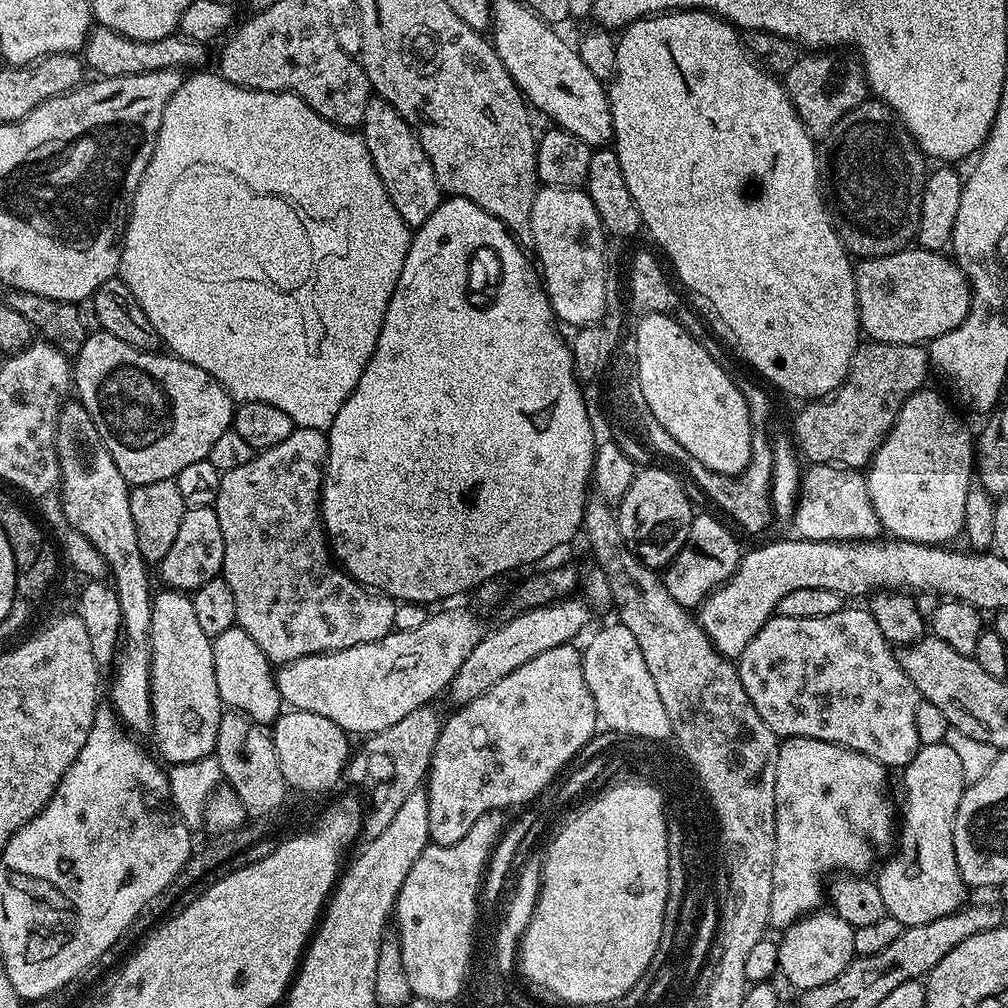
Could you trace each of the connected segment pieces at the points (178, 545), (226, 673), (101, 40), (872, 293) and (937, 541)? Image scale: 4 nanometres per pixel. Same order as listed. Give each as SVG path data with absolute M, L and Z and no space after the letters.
M215 507L187 509L182 518L182 526L178 526L178 534L170 550L166 550L166 558L158 565L160 580L165 589L189 594L196 592L206 582L217 579L224 567L224 543L222 542L222 526L218 526L218 514Z
M239 626L222 630L212 637L214 650L214 679L218 682L221 705L233 712L241 712L256 724L268 726L282 711L282 701L276 685L276 673L271 660L262 654L262 646Z
M103 26L93 27L87 40L84 41L82 59L89 69L92 68L97 77L129 76L130 74L146 74L158 70L196 70L208 60L209 49L196 40L188 40L185 36L173 34L157 40L135 40L126 38L120 32L115 32Z
M909 246L894 254L869 256L855 265L860 327L869 341L927 346L967 318L972 288L955 259L944 255Z
M919 390L900 408L896 422L881 442L866 472L870 502L889 537L915 544L944 546L964 531L966 494L974 483L974 436L936 392Z

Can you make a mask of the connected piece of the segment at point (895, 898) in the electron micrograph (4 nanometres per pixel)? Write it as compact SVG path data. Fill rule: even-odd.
M947 742L943 744L926 744L921 747L906 769L908 775L908 793L904 796L904 821L898 824L898 840L896 856L892 856L884 864L878 877L881 900L885 904L887 915L898 918L909 928L934 922L936 918L950 915L963 908L969 899L970 892L958 870L958 862L954 858L954 818L958 806L962 802L962 794L966 787L962 758L950 750Z

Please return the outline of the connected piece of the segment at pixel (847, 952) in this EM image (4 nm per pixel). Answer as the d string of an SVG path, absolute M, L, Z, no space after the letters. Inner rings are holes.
M817 910L808 913L800 920L783 929L778 940L778 972L785 976L796 990L826 986L826 982L834 982L842 970L852 963L856 956L854 950L854 934L856 929L836 916L832 910Z

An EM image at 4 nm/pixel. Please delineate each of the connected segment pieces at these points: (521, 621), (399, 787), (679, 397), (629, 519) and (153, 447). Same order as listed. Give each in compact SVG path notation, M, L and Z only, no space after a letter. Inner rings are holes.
M557 598L551 604L521 611L521 616L485 634L478 646L470 650L470 658L462 662L458 674L446 689L446 696L453 700L453 705L468 704L478 698L478 694L486 694L486 690L502 682L506 674L518 670L518 666L526 666L530 658L538 658L538 654L546 654L546 650L554 650L554 646L573 643L577 639L575 636L588 624L589 605L583 599L572 599Z
M425 706L410 710L402 722L394 722L394 726L386 730L371 733L365 739L368 741L357 752L355 749L351 753L346 780L364 791L366 807L362 812L362 836L365 841L378 838L378 834L390 826L394 814L398 814L402 802L406 802L406 798L410 798L410 794L414 794L425 783L442 723L442 716L434 709Z
M650 312L639 317L640 321L635 321L635 334L637 340L637 358L635 361L635 376L642 388L642 395L646 398L646 403L653 411L654 418L665 428L667 433L675 440L680 442L686 448L690 456L702 462L702 466L709 468L710 471L716 471L718 474L738 476L741 475L747 468L747 464L751 462L751 446L752 446L752 433L753 427L748 413L747 402L744 400L743 395L739 392L739 386L735 379L728 377L730 375L729 369L719 365L710 354L706 352L701 346L699 339L690 335L681 326L677 317L672 314L665 314L662 312Z
M644 466L637 471L630 490L626 490L618 505L620 529L624 543L643 564L657 570L672 563L672 559L688 541L694 509L688 501L688 492L672 472L657 466Z
M96 330L93 336L92 333L85 335L84 345L74 354L72 379L74 381L74 392L80 395L77 396L79 403L83 404L90 414L90 418L94 422L106 450L110 450L110 458L114 458L114 466L118 466L122 478L132 486L149 484L150 482L162 482L163 480L175 480L179 472L186 470L186 466L191 466L193 462L198 462L199 460L206 460L210 454L210 446L214 446L214 442L218 442L219 436L226 434L232 428L234 401L228 395L226 389L213 376L206 374L206 370L186 362L181 356L171 355L164 350L143 352L126 342L122 342L122 338L114 338L114 334L103 330Z

